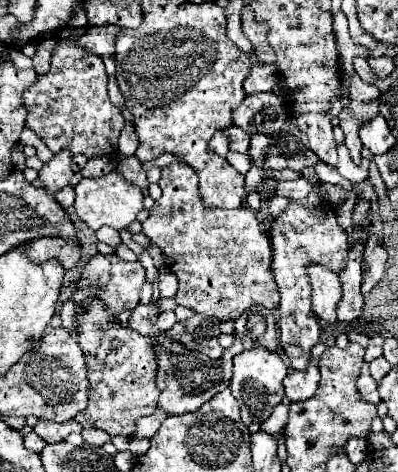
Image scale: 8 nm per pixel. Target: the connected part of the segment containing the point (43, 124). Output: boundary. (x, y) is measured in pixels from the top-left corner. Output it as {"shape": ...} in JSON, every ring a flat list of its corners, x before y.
{"shape":[[62,40,52,52,52,68,48,74,38,76,38,80,22,94,22,104,28,110,26,126,32,128,44,144,58,154,60,150,70,150,72,156,84,154,86,158,94,156,116,156,118,154,118,136,124,126,124,118,116,106,112,106,106,90,108,76,104,72,104,62,96,54,82,50,74,40]]}

